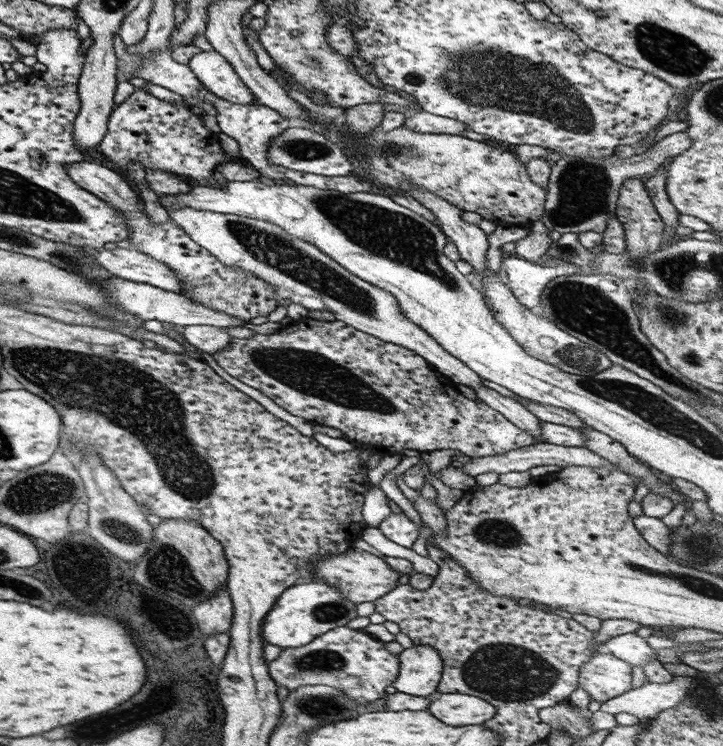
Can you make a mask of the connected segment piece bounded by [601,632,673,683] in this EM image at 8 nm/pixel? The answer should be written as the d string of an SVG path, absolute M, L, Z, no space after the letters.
M634 632L617 634L601 644L602 651L609 652L619 659L633 665L641 665L644 676L649 683L669 683L673 676L663 669L657 660L653 648L649 647L646 640Z

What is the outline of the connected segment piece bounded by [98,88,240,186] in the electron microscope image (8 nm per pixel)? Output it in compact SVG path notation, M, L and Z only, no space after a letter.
M141 88L133 89L132 93L121 103L115 105L111 114L109 114L109 118L107 118L107 132L103 135L101 142L98 144L99 152L103 154L103 158L107 158L111 164L115 164L117 168L121 168L124 170L129 162L139 162L143 168L155 168L155 170L163 170L163 172L169 172L169 174L180 175L185 179L195 180L198 185L203 185L207 183L214 183L214 185L218 185L218 182L213 180L213 175L219 174L216 171L216 166L219 164L225 164L225 162L236 162L240 161L240 159L236 160L235 157L229 157L227 154L223 153L221 146L219 145L219 141L217 141L217 136L214 132L211 132L205 125L203 125L203 121L201 121L201 117L195 112L195 109L192 107L187 107L185 103L175 103L175 102L165 102L164 100L159 100L158 97L151 96L149 92L145 92Z

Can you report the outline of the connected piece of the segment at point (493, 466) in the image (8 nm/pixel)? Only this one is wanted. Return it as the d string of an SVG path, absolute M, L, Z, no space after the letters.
M536 442L529 446L525 445L523 448L517 448L515 450L508 450L500 455L486 456L486 457L471 457L458 466L469 476L477 476L477 474L483 474L483 472L496 472L497 474L503 474L505 472L523 472L528 471L534 466L543 465L585 465L590 467L603 467L609 471L617 471L619 468L615 468L611 462L607 462L605 458L593 454L591 450L587 448L576 446L559 446L555 444L549 444L545 442Z

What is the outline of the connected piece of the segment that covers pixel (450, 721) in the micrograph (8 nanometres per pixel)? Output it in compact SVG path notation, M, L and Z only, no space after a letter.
M458 692L439 693L430 701L426 710L433 718L453 727L481 725L495 715L495 708L492 704L475 696Z

